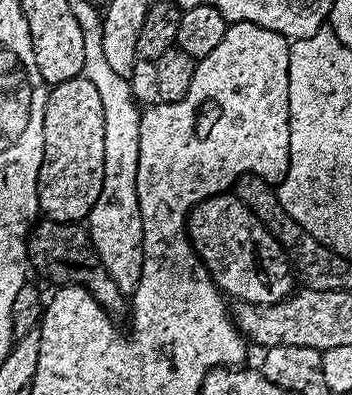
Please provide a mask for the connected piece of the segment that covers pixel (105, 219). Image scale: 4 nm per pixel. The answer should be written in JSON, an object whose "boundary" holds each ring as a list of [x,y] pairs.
{"boundary":[[[95,41],[87,45],[82,76],[87,77],[93,87],[97,87],[97,92],[101,95],[101,107],[108,119],[105,123],[105,175],[101,183],[101,195],[97,195],[97,203],[93,203],[86,224],[89,226],[98,264],[117,283],[122,293],[131,295],[139,285],[139,271],[143,269],[145,226],[137,199],[139,123],[135,119],[123,120],[137,109],[137,102],[131,94],[130,80],[117,75],[117,71],[109,67],[105,57],[99,57]]]}

